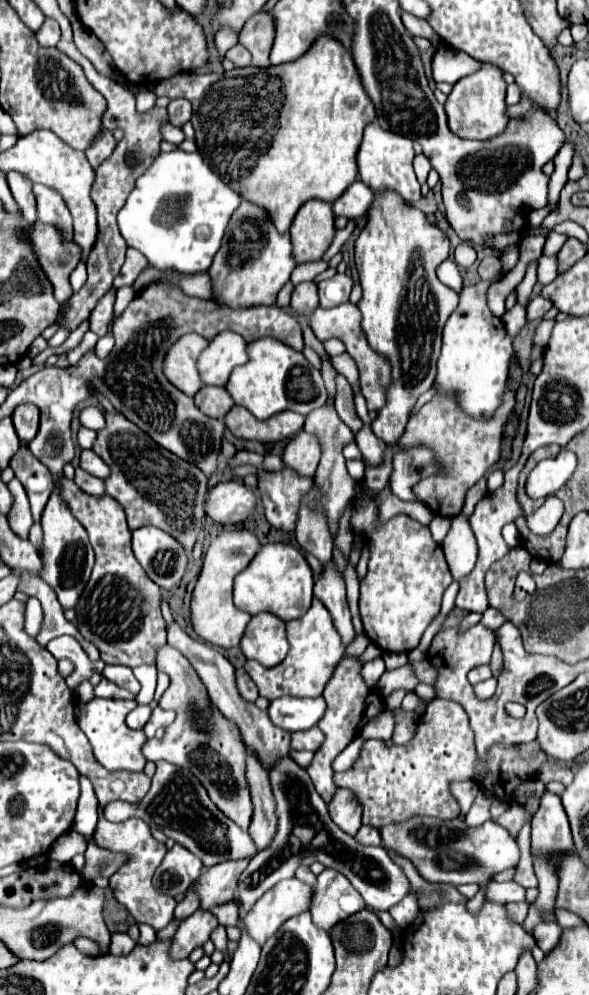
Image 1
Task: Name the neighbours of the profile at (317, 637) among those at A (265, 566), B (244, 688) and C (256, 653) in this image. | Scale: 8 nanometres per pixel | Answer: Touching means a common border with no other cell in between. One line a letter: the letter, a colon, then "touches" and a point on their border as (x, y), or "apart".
A: touches (303, 614)
B: touches (252, 681)
C: touches (282, 659)

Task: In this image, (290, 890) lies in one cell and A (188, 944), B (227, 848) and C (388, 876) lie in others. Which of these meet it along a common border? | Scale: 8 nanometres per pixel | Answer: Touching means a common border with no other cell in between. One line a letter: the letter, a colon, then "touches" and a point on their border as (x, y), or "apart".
A: apart
B: apart
C: touches (268, 890)

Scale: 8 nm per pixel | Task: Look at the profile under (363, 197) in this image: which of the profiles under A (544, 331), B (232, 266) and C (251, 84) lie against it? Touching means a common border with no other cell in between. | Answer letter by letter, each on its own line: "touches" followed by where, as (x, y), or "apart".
A: apart
B: apart
C: touches (345, 190)

